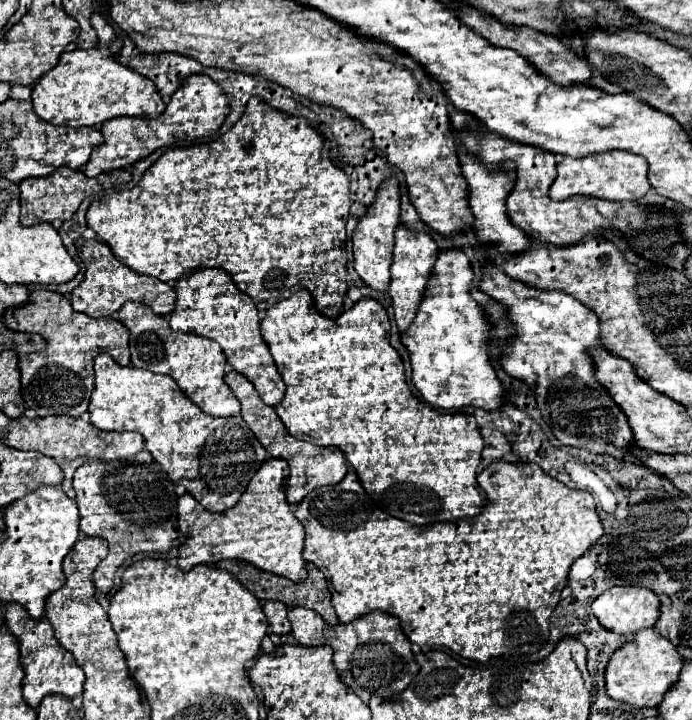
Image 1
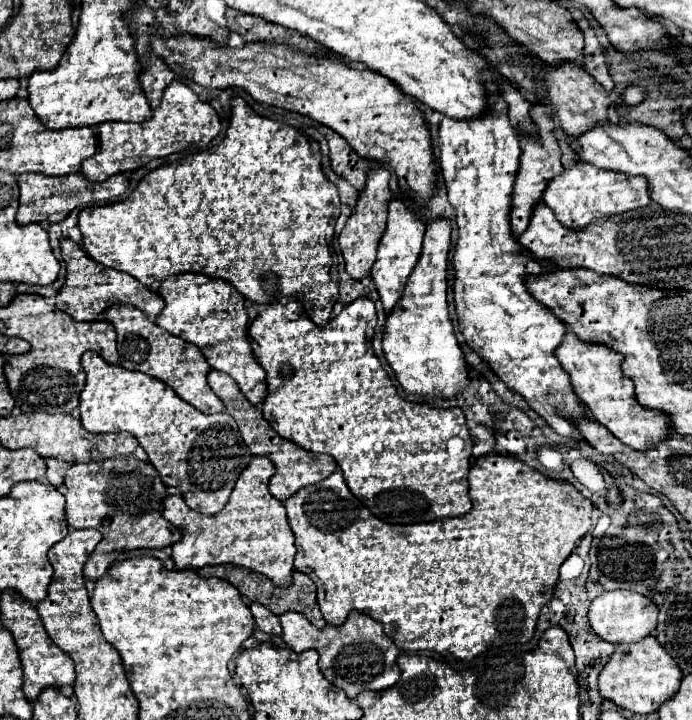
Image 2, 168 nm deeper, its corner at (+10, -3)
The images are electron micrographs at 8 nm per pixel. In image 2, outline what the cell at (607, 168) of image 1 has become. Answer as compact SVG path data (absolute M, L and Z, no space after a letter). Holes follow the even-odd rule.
M576 162L572 168L566 168L562 170L562 174L552 178L552 182L544 190L542 200L554 210L556 218L564 226L582 228L600 218L610 218L626 210L642 208L650 202L650 194L644 176L628 176L624 172L602 170L592 164Z

